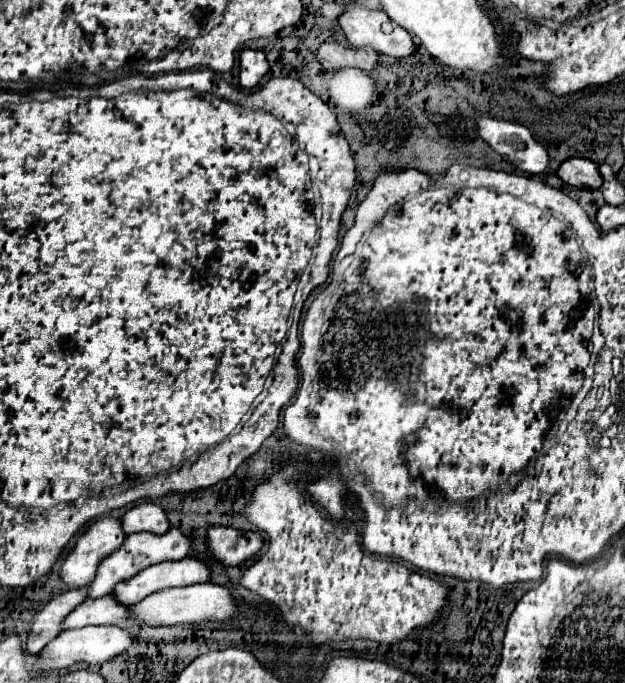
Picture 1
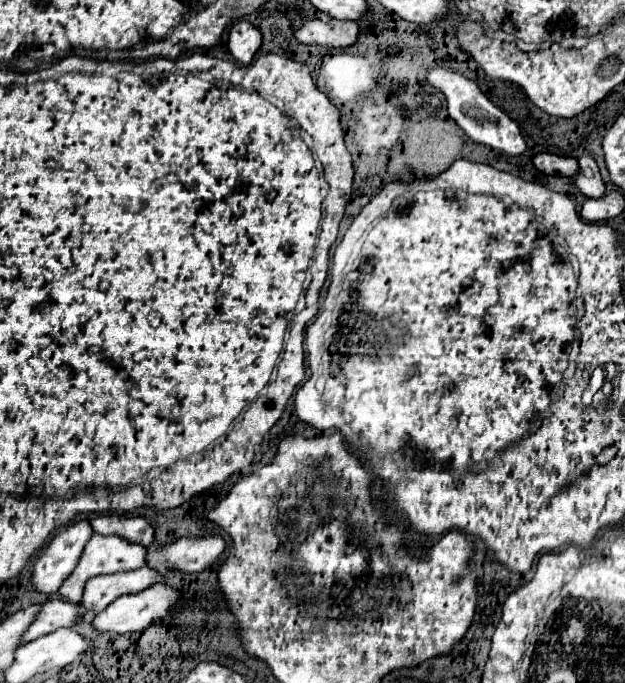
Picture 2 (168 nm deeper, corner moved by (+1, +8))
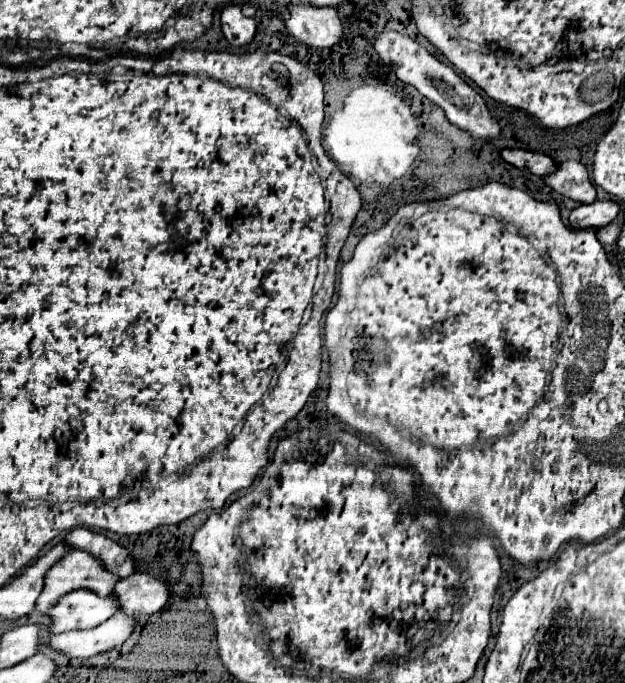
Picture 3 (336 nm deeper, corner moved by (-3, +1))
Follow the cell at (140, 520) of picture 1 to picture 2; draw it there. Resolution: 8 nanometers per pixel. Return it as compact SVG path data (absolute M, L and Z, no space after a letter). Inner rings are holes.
M100 515L90 519L94 533L120 535L128 541L150 545L154 541L154 527L144 515Z

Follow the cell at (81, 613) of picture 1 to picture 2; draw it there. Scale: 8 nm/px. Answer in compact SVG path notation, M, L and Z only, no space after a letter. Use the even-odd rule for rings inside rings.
M48 599L42 607L42 611L36 615L34 623L24 633L24 643L38 639L46 633L52 633L60 627L74 627L82 619L84 609L80 609L80 603L70 603L64 599Z

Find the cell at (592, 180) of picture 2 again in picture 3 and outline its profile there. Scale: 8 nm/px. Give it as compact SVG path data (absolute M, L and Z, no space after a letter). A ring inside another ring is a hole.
M578 160L556 162L556 172L544 176L542 182L550 186L554 192L568 196L576 202L590 204L596 200L596 190L588 178L588 170Z

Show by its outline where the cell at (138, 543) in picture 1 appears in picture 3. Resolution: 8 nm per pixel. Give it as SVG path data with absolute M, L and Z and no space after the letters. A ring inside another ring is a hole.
M68 552L44 576L44 590L36 600L40 614L48 612L60 596L76 588L88 588L98 596L108 596L116 584L116 576L102 568L102 564L86 552Z

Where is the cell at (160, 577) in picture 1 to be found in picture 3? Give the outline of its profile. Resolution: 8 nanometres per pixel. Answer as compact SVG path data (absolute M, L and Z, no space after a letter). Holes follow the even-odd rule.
M76 590L62 596L50 610L50 632L60 634L68 630L96 628L112 614L118 612L118 604L112 596L96 596L90 590Z

